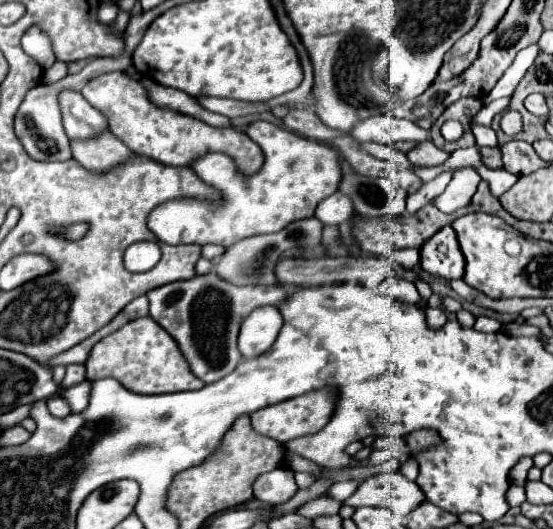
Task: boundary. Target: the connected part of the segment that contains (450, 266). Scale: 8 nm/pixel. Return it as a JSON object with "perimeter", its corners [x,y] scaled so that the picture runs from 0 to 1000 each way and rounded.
{"perimeter":[[[803,427],[759,469],[759,499],[781,522],[803,529],[825,529],[839,522],[839,484],[828,465],[825,439]]]}

